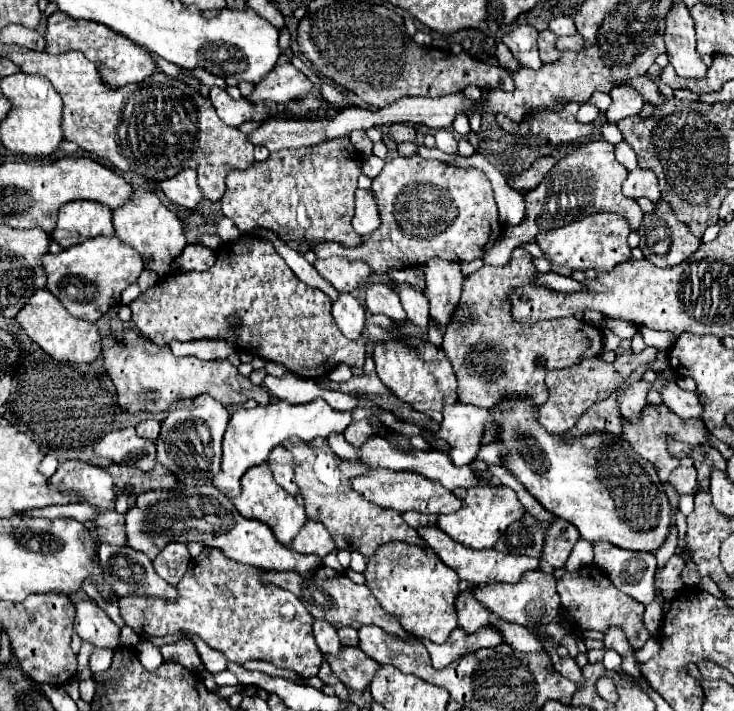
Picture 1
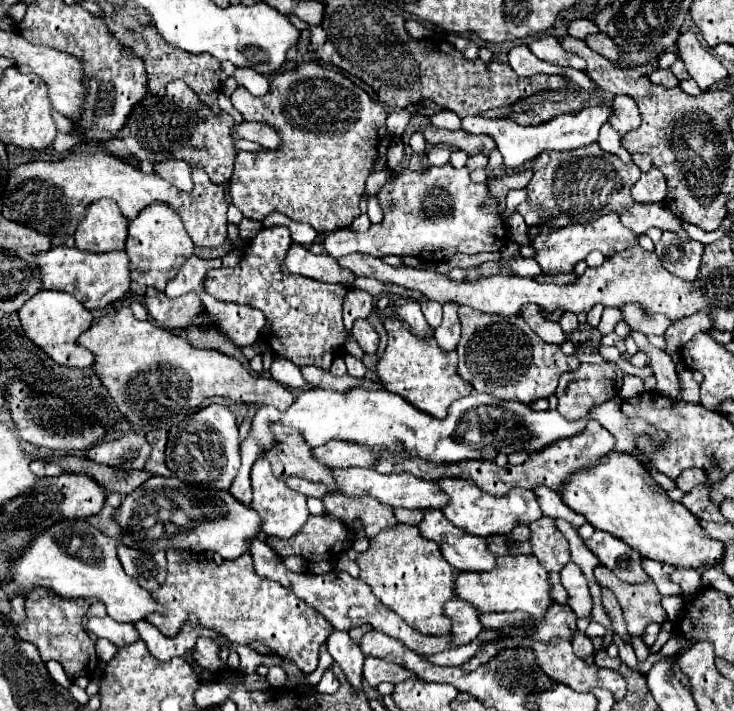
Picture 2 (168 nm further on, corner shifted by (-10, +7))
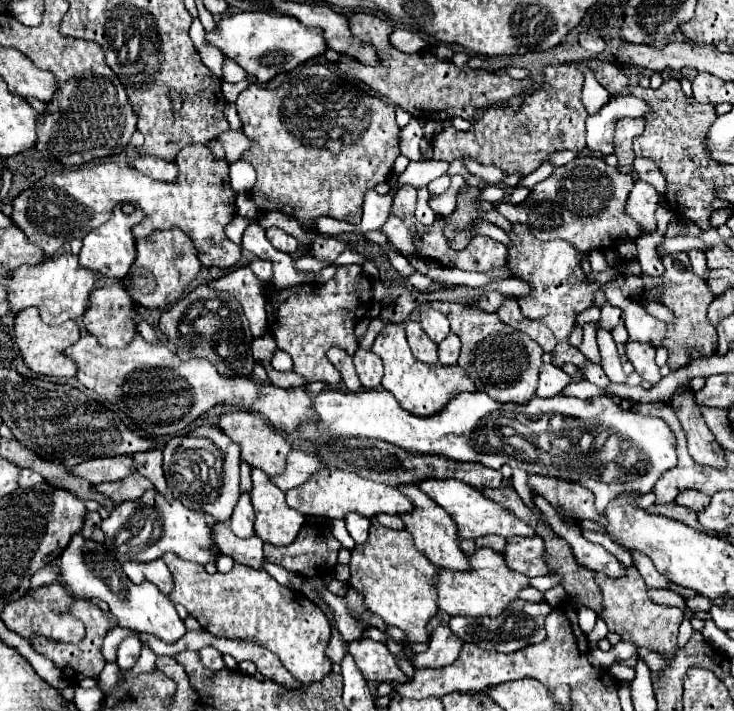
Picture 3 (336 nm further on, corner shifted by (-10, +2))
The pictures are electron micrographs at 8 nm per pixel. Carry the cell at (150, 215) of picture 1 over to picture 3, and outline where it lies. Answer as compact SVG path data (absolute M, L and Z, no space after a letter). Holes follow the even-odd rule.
M168 229L168 231L154 231L152 235L136 241L138 257L128 273L128 277L122 281L132 299L148 309L166 309L178 297L186 291L186 287L196 279L198 271L202 269L202 263L196 257L196 249L190 243L190 239L180 229Z

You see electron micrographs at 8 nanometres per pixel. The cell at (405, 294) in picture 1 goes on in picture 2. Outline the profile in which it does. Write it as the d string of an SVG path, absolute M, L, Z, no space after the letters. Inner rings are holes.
M420 298L420 306L422 306L422 312L424 312L428 324L432 328L438 328L442 322L442 304L428 300L428 298Z

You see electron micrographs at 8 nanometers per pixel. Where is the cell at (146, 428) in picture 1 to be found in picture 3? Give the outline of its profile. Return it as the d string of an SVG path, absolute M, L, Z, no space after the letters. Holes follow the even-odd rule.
M152 449L146 453L134 453L134 469L152 481L156 491L166 491L166 479L162 473L162 451Z

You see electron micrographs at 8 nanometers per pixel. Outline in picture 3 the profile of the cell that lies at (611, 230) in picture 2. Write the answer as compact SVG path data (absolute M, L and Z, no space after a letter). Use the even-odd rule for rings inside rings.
M516 223L512 227L512 231L507 233L513 245L507 252L507 267L512 273L512 277L526 281L532 287L528 297L518 297L522 315L538 317L538 321L544 321L556 335L558 345L552 351L552 355L554 355L552 365L562 367L566 363L574 363L576 367L582 369L588 363L588 359L576 347L572 347L568 343L568 337L576 325L576 315L592 305L594 293L598 291L600 284L592 283L586 273L582 271L580 251L576 251L572 245L568 245L566 241L542 243L536 237L528 235L526 227L524 227L524 231L520 231L520 227L524 227L524 225ZM524 237L526 237L526 241L524 241Z

